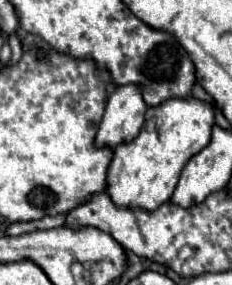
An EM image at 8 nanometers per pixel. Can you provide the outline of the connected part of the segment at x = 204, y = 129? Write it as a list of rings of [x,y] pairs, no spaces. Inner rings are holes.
[[[194,97],[168,99],[158,107],[150,107],[146,111],[146,121],[140,135],[134,141],[122,143],[114,149],[114,157],[106,177],[106,193],[110,195],[114,205],[150,213],[166,203],[176,189],[182,167],[194,153],[210,143],[212,125],[212,105],[202,103]]]

